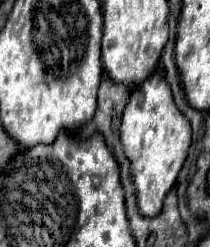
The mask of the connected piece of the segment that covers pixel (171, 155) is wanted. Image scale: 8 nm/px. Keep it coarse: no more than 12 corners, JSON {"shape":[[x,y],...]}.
{"shape":[[153,73],[131,93],[121,141],[139,211],[157,215],[191,145]]}

